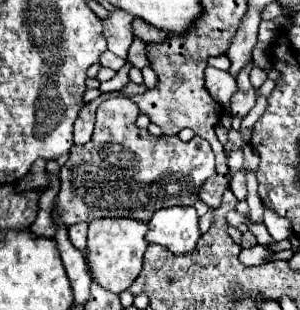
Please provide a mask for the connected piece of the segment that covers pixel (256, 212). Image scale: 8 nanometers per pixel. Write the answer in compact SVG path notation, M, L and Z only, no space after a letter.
M246 174L246 176L248 176L248 198L246 200L248 200L248 206L250 206L250 218L252 218L254 224L260 224L264 204L258 198L258 182L256 182L254 174Z

